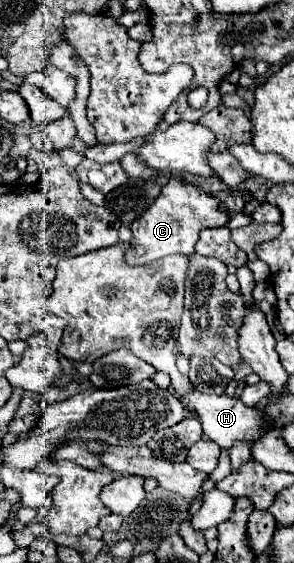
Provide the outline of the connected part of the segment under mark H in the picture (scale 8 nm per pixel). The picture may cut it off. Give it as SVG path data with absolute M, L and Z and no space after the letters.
M190 392L182 400L184 408L196 414L196 418L202 422L204 436L216 442L220 448L230 450L236 442L256 442L262 436L266 436L270 430L276 426L272 420L266 416L264 408L254 408L254 406L244 406L238 398L228 398L228 396L218 396L218 394L202 394L202 392Z

